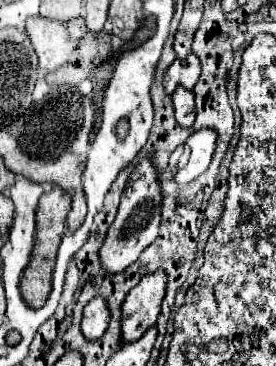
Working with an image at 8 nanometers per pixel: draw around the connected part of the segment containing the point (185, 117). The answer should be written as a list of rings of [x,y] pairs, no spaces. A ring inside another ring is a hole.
[[[177,88],[173,92],[173,108],[175,108],[175,120],[181,128],[191,128],[195,122],[195,102],[193,102],[193,92],[185,88]]]

